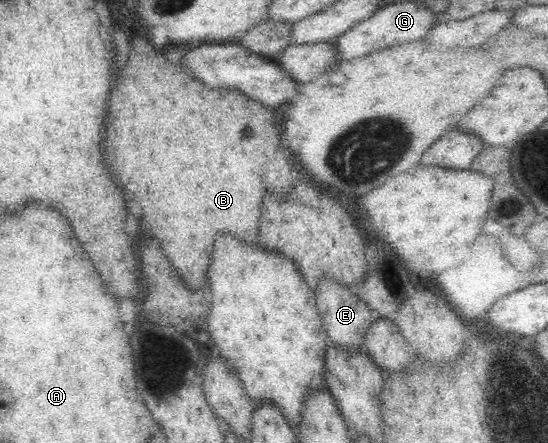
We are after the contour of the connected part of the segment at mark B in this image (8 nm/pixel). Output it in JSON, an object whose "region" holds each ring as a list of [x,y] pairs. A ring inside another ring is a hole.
{"region":[[[146,34],[136,38],[130,36],[128,40],[134,40],[134,46],[124,47],[126,56],[128,48],[132,48],[132,56],[130,64],[120,70],[116,80],[118,84],[112,88],[110,94],[104,160],[126,197],[125,207],[129,211],[141,214],[144,212],[144,218],[148,220],[144,231],[157,241],[181,282],[191,294],[203,291],[205,295],[208,294],[208,270],[216,236],[228,234],[244,244],[258,244],[262,200],[268,196],[268,192],[288,198],[296,182],[295,164],[284,160],[280,150],[281,140],[274,126],[279,124],[278,111],[258,104],[235,90],[222,88],[216,92],[208,92],[206,88],[202,88],[202,84],[190,80],[190,76],[184,74],[178,66],[166,64],[162,58],[156,58],[150,46],[152,42],[146,42],[144,38],[150,40]]]}

